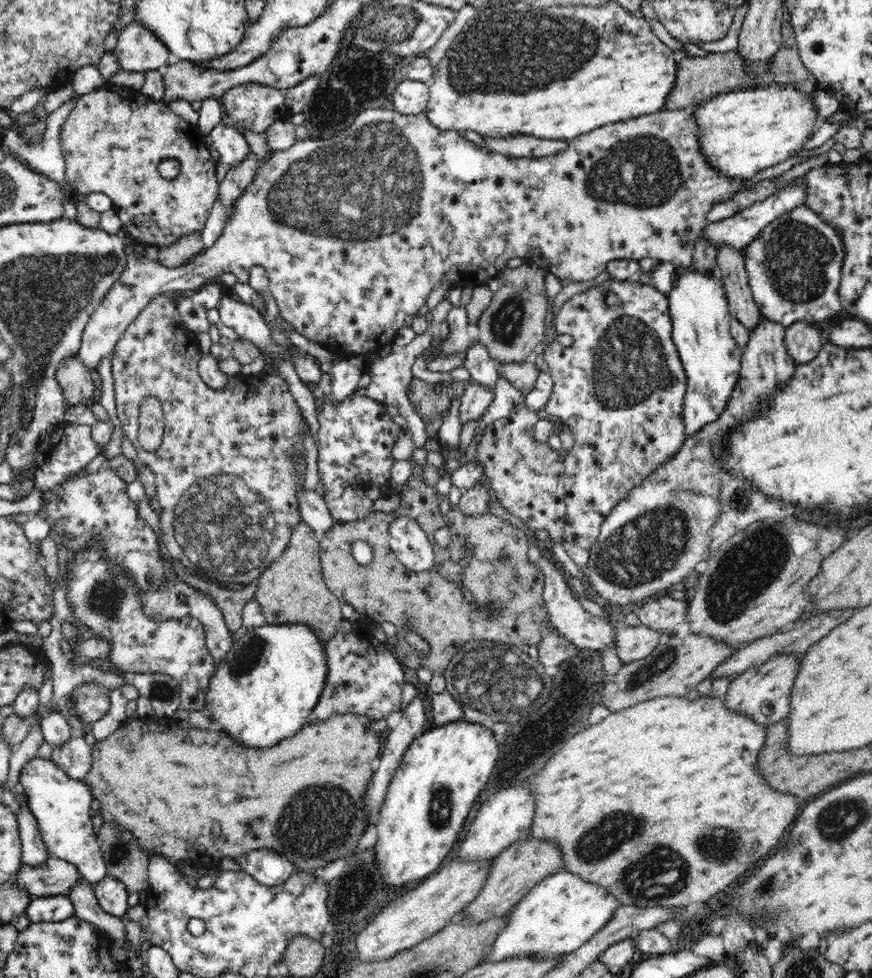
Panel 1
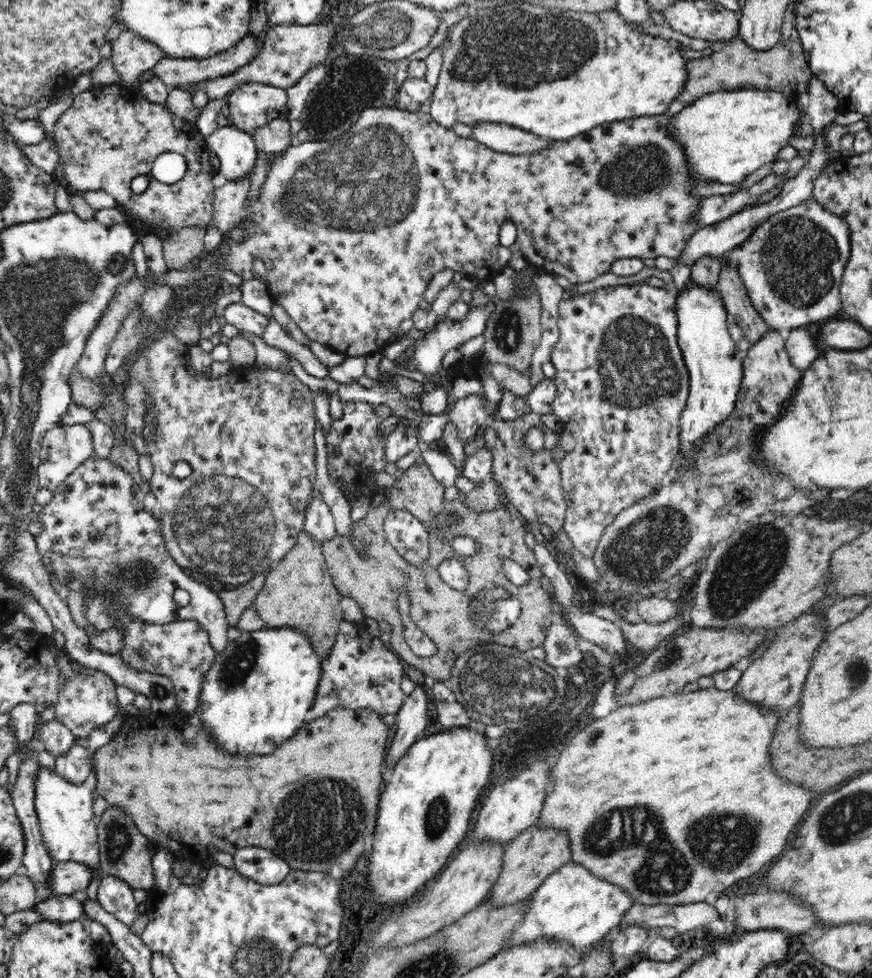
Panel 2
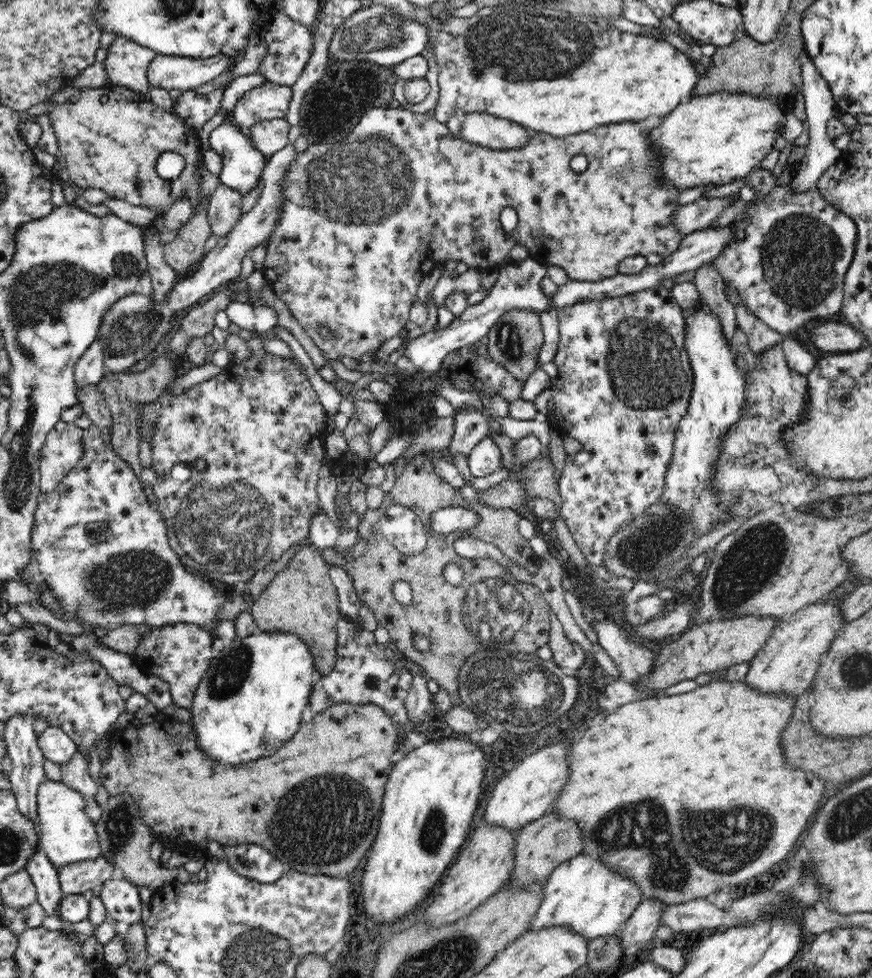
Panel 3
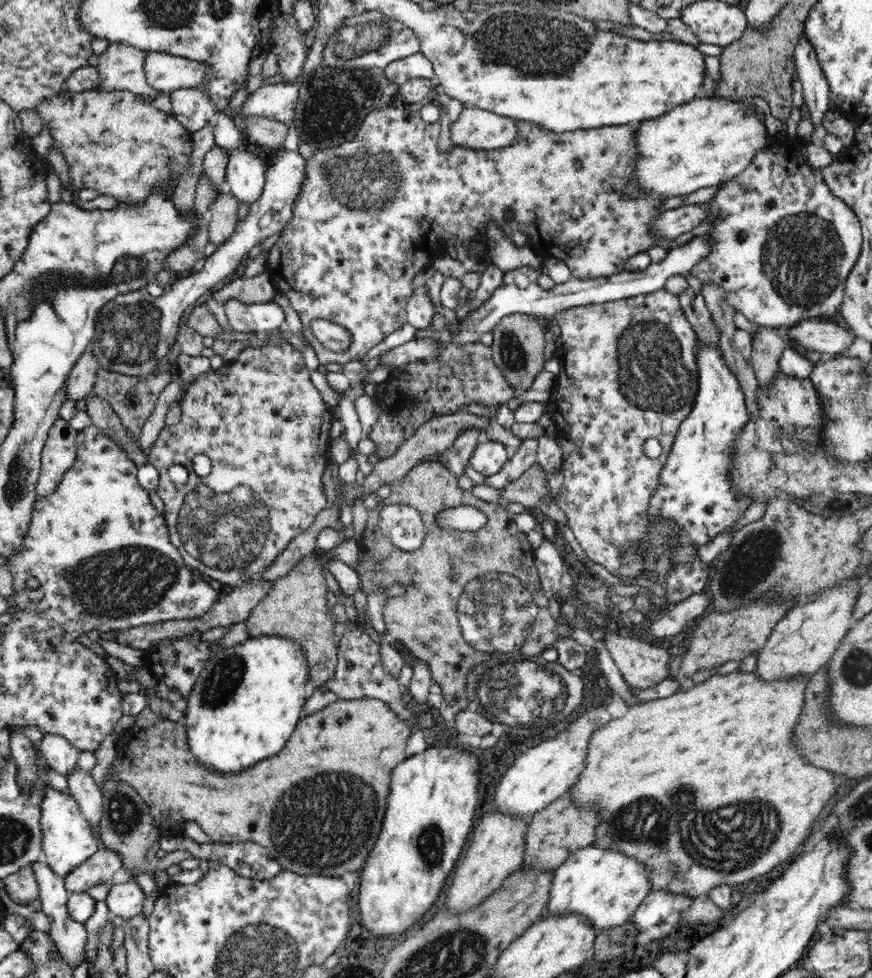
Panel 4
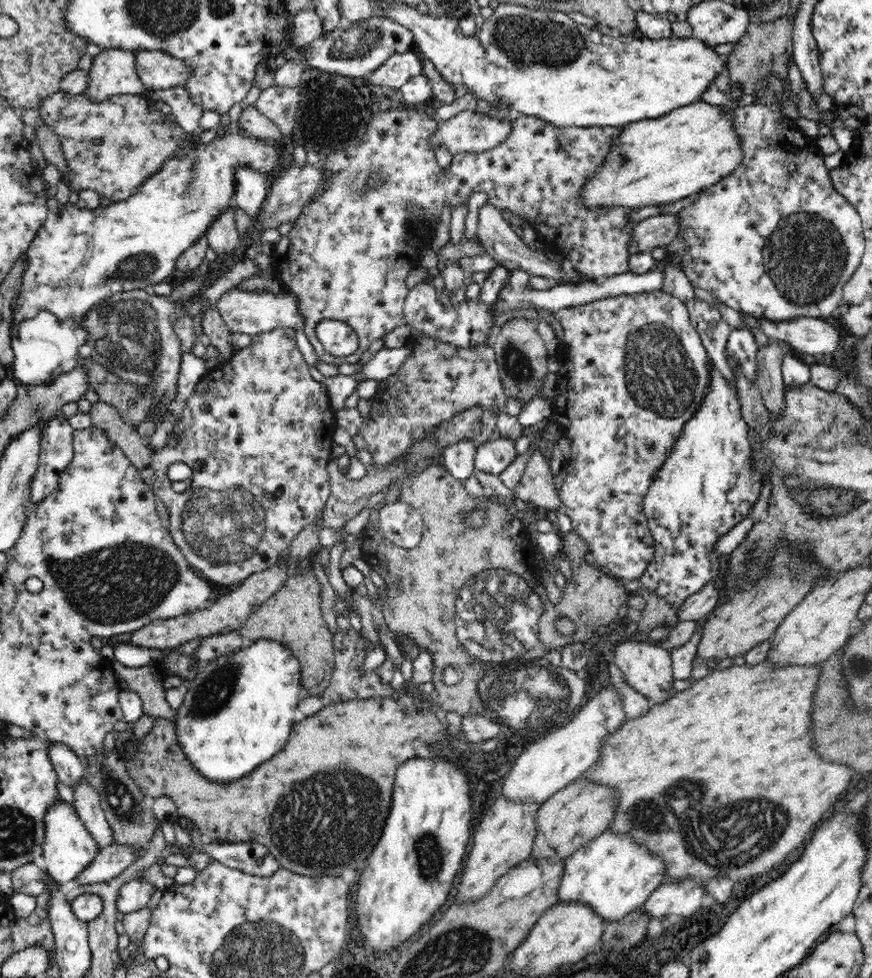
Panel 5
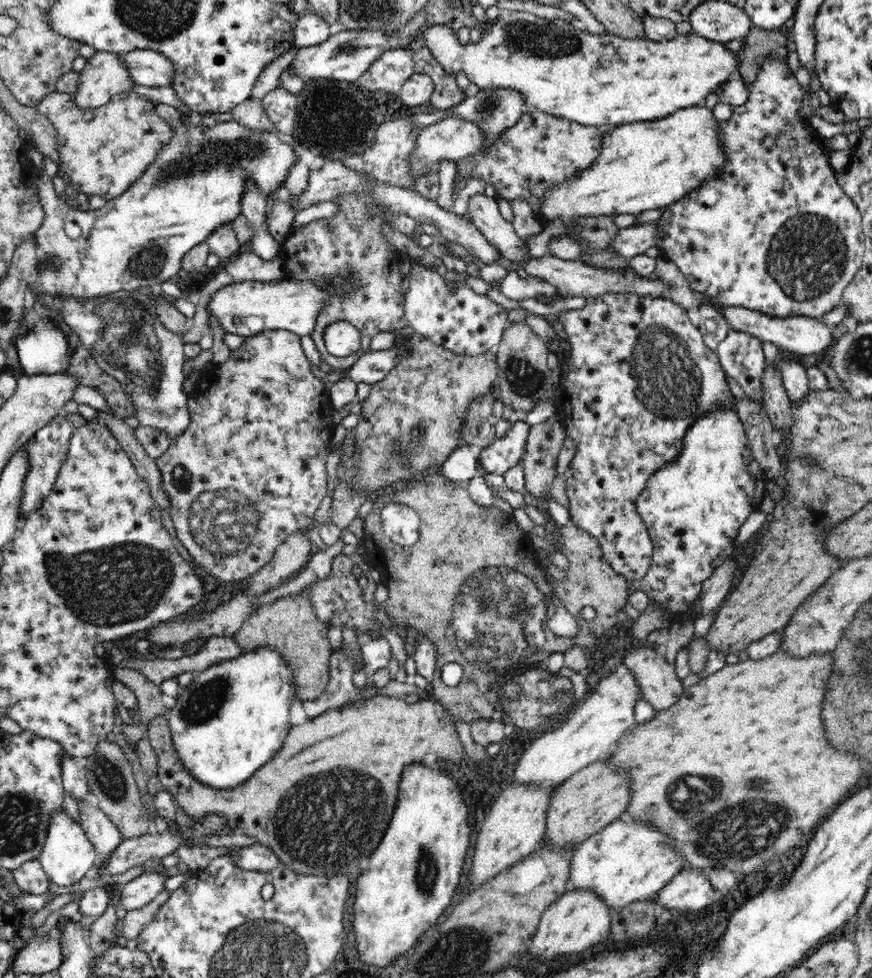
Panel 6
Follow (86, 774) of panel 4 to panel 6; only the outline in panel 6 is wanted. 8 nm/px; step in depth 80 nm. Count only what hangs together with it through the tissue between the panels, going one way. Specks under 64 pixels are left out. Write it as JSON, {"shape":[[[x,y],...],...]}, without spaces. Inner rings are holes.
{"shape":[[[86,796],[84,800],[77,802],[79,811],[79,823],[86,831],[86,836],[94,845],[99,854],[96,865],[104,862],[112,850],[120,844],[123,838],[118,827],[110,821],[108,815],[96,804],[94,796]]]}

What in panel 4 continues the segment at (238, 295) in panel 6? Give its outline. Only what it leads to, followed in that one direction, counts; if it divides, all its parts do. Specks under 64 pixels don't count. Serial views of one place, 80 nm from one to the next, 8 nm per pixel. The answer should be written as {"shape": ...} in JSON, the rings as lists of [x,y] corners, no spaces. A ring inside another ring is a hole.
{"shape":[[[230,300],[224,304],[228,322],[232,330],[242,332],[268,332],[280,328],[284,320],[284,310],[275,302],[268,304],[245,304],[240,300]]]}

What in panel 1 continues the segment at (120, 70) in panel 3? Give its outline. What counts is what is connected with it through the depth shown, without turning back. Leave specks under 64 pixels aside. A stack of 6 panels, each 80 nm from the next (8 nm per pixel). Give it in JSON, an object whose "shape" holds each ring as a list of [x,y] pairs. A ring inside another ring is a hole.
{"shape":[[[136,20],[121,30],[113,52],[123,71],[162,70],[173,61],[166,45]]]}

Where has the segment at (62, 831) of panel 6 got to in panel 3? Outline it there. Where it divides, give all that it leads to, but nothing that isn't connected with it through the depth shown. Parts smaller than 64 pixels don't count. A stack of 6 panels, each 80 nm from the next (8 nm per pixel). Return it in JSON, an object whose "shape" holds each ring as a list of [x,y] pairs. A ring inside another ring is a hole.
{"shape":[[[47,778],[37,792],[39,848],[42,848],[56,867],[74,862],[94,860],[101,856],[95,823],[87,815],[87,800],[81,792],[74,791],[62,781]]]}

